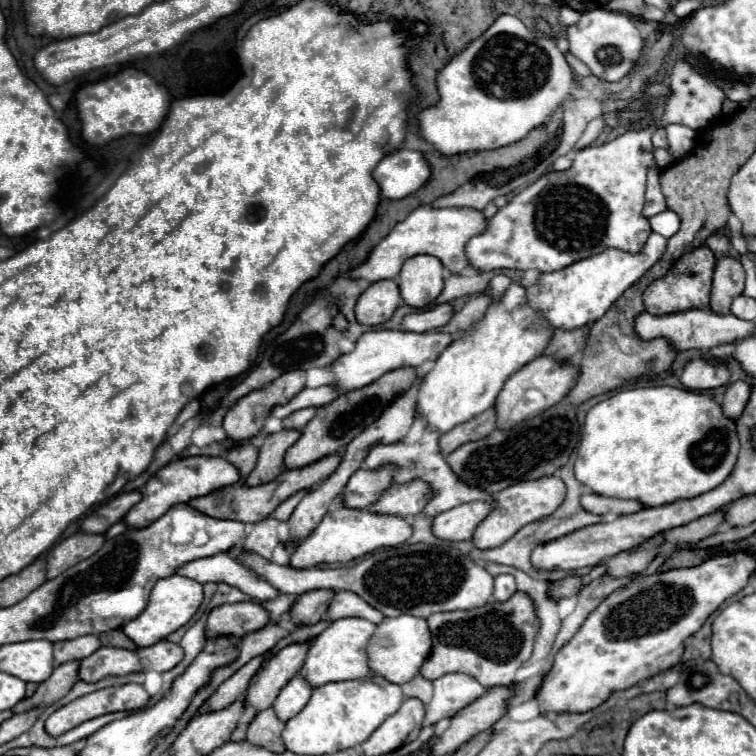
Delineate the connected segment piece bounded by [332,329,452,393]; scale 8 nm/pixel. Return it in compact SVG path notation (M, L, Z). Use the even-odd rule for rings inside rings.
M390 329L368 331L358 339L356 343L358 347L352 353L346 353L334 361L332 365L332 371L336 373L334 385L338 387L340 393L366 387L388 371L400 367L420 367L426 361L434 361L450 343L452 343L452 335L442 331L426 331L426 333L412 333L412 331L404 333L404 331L390 331Z

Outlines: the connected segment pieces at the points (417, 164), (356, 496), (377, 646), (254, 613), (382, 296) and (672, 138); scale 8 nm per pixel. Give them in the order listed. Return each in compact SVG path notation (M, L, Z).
M398 149L374 169L374 179L386 199L402 199L418 191L430 177L430 165L420 151Z
M386 465L378 471L358 469L348 481L348 487L344 489L344 505L352 509L370 507L380 497L380 493L390 485L394 471L394 465Z
M412 615L384 617L382 623L376 625L376 631L366 647L368 669L390 683L396 683L396 685L408 683L426 661L430 647L432 647L432 639L430 639L430 631L424 619L412 617Z
M232 603L220 605L210 611L206 619L206 637L234 637L242 639L246 633L258 631L268 625L270 617L258 603Z
M394 281L372 283L356 301L356 321L364 325L380 325L392 319L400 305L398 285Z
M666 125L666 131L668 131L670 155L674 155L676 159L684 159L686 155L690 155L696 143L696 131L684 125Z

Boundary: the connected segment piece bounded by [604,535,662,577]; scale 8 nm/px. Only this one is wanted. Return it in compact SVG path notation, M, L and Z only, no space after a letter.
M656 535L648 541L644 541L642 545L638 545L636 549L632 549L630 553L624 551L624 553L612 557L610 563L604 563L606 575L608 577L640 575L650 565L650 561L656 557L656 549L660 543L662 543L662 535Z

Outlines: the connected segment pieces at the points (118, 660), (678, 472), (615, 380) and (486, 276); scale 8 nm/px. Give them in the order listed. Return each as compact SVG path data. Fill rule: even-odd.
M158 641L152 647L144 647L144 649L136 649L136 651L128 651L128 649L114 649L114 647L100 647L98 651L94 651L88 659L80 661L80 679L86 683L96 683L100 679L104 679L106 675L130 675L130 673L140 673L140 671L170 671L174 669L184 657L184 651L180 645L170 643L170 641Z
M640 387L640 389L620 391L620 393L612 395L610 399L600 401L586 413L586 421L582 427L582 441L580 441L578 457L574 463L574 475L580 483L584 483L596 495L604 495L604 497L612 497L612 499L634 499L634 501L642 503L644 507L662 507L662 505L674 503L676 499L692 499L692 497L698 497L702 493L716 489L732 473L736 457L738 457L738 447L740 447L740 443L736 437L736 423L722 415L722 409L714 397L696 393L696 391L674 389L674 387Z
M646 275L636 281L606 313L604 317L600 317L588 335L582 359L578 363L578 377L576 377L576 385L570 391L570 395L566 397L568 403L572 405L580 405L590 397L598 397L604 393L610 393L614 389L618 389L624 381L632 381L638 379L642 375L660 375L664 371L670 369L676 351L668 345L666 339L654 339L654 341L642 341L636 333L634 333L634 317L638 313L644 311L642 305L642 293L646 289ZM636 291L638 291L638 313L636 313Z
M488 271L488 273L478 273L472 277L466 275L450 275L446 279L444 291L438 297L438 303L448 303L452 299L458 297L470 297L470 295L480 295L480 291L484 291L484 287L488 287L490 279L496 275L496 271Z

